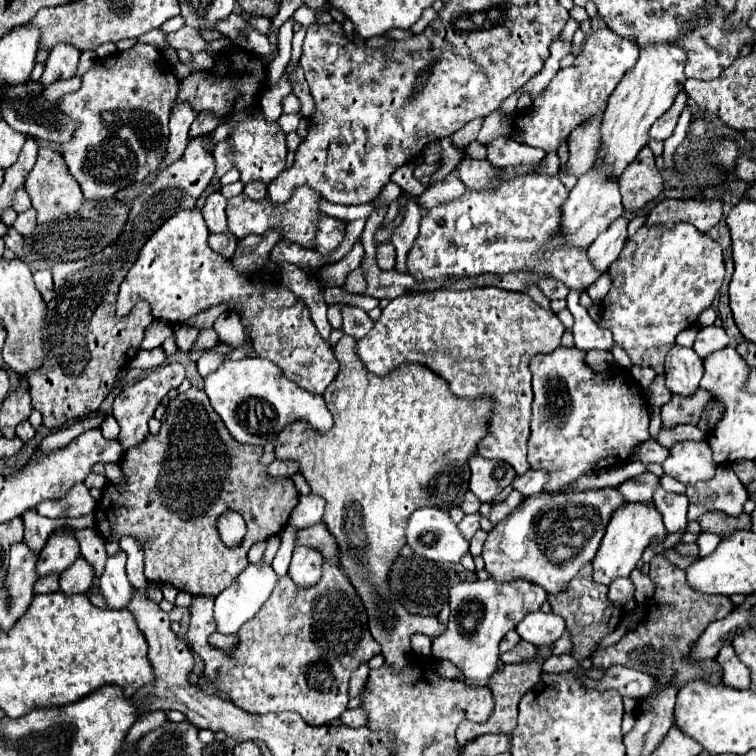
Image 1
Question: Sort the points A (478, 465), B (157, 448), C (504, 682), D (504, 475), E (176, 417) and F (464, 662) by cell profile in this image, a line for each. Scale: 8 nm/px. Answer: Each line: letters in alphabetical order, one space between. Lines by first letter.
A D
B E
C
F

